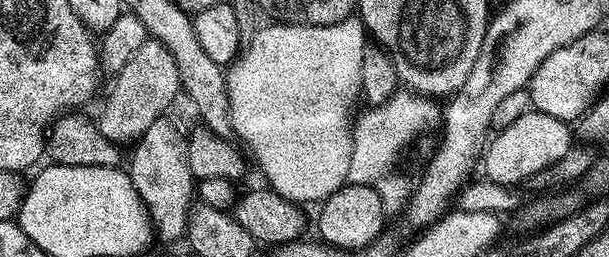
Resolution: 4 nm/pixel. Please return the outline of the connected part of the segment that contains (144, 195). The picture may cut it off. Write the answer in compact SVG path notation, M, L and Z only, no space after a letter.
M166 117L156 120L148 125L143 135L138 136L133 144L134 156L130 159L128 174L146 207L157 238L159 235L162 239L181 240L196 199L196 180L186 160L186 139L168 120Z

